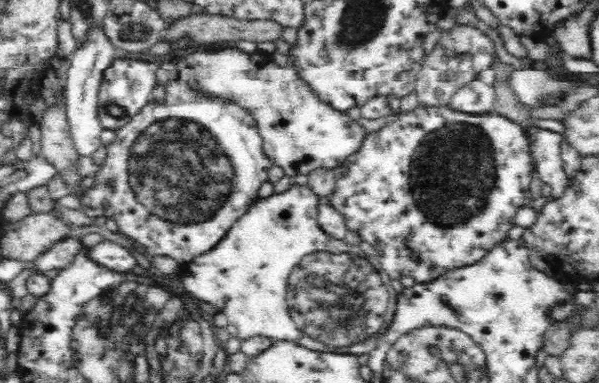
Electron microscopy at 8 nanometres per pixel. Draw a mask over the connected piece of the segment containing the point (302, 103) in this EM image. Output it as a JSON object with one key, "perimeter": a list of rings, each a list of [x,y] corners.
{"perimeter":[[[221,49],[216,53],[195,52],[177,61],[178,77],[193,91],[208,93],[214,97],[232,99],[234,103],[242,105],[256,117],[260,125],[260,136],[263,138],[264,153],[274,161],[274,165],[282,167],[285,175],[294,178],[296,175],[308,175],[318,168],[334,169],[341,166],[348,155],[358,152],[362,141],[366,139],[364,127],[352,121],[346,113],[332,109],[330,105],[322,103],[318,95],[306,85],[294,69],[277,66],[274,61],[266,59],[261,51],[245,53],[240,49]]]}

